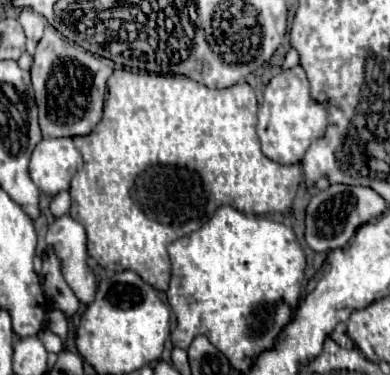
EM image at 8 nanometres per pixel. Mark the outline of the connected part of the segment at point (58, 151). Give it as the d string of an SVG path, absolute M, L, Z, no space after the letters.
M70 137L42 139L30 159L30 177L48 195L70 187L72 175L82 167L82 153Z

